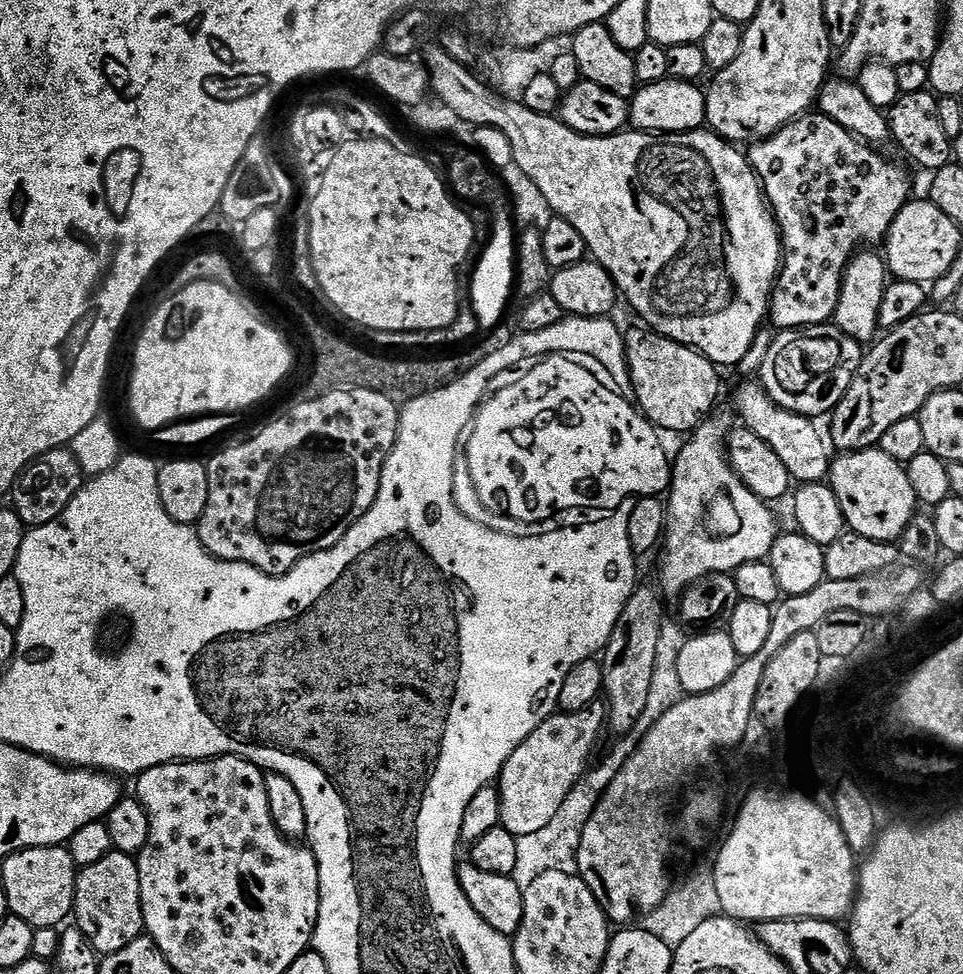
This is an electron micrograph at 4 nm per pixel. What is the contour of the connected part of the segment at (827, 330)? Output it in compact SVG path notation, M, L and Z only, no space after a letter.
M835 323L816 324L813 328L784 330L763 353L758 377L763 391L779 408L799 416L827 417L846 394L852 374L864 360L861 341L852 340Z

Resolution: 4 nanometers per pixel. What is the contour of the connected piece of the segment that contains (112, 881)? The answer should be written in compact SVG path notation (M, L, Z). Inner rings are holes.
M112 850L94 865L79 869L72 912L91 951L106 957L131 949L128 947L144 932L140 871L136 860L125 852Z

